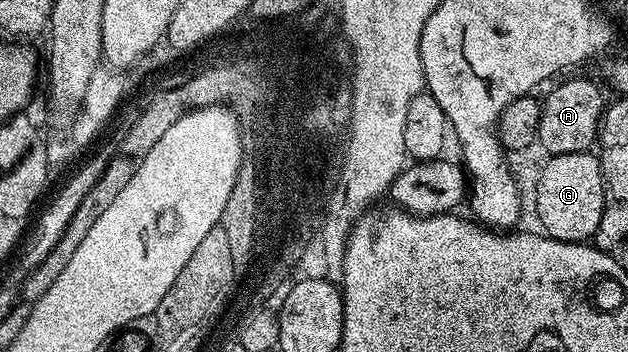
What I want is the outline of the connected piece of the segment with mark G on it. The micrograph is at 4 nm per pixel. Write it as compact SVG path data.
M585 151L567 155L550 155L538 175L538 188L534 191L534 211L538 214L538 223L543 232L551 239L565 243L585 244L593 240L600 227L601 214L604 213L605 187L602 180L601 162L587 158Z

